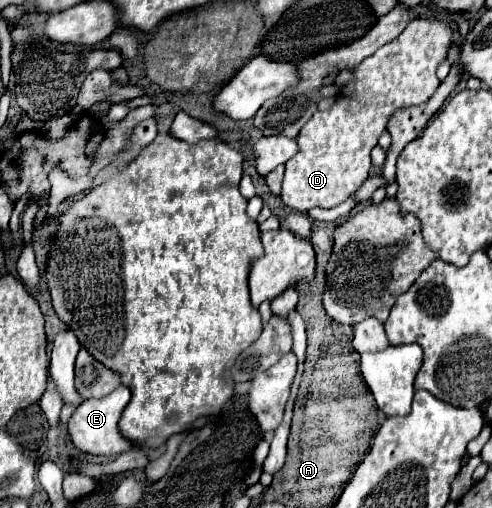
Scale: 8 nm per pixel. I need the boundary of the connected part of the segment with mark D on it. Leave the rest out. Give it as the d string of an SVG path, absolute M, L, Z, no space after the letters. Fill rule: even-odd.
M413 19L395 41L379 47L371 57L367 57L363 63L353 67L353 81L341 89L335 105L327 111L317 111L303 125L297 137L301 151L293 159L289 159L285 165L285 177L283 177L283 189L281 189L283 203L295 211L307 213L313 207L331 209L343 203L347 197L351 197L369 177L369 171L371 171L369 153L377 145L379 135L387 129L389 117L397 109L427 103L431 95L435 93L435 89L439 87L441 81L437 79L437 65L443 59L447 59L451 37L453 37L453 31L449 21Z

